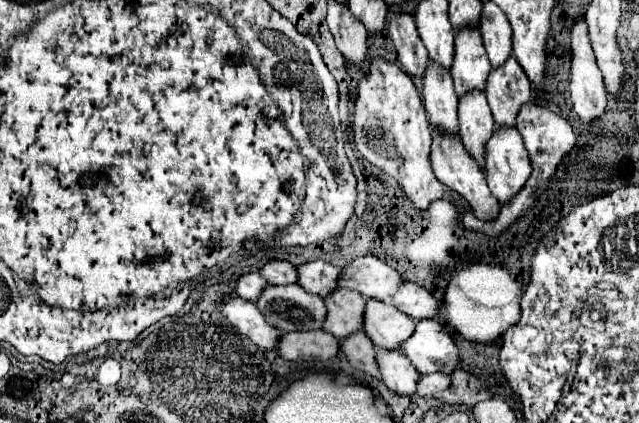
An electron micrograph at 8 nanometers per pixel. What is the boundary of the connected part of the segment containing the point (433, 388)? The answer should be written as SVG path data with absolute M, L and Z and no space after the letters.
M435 372L435 374L419 374L417 380L417 394L427 398L439 398L439 392L449 386L449 376Z

